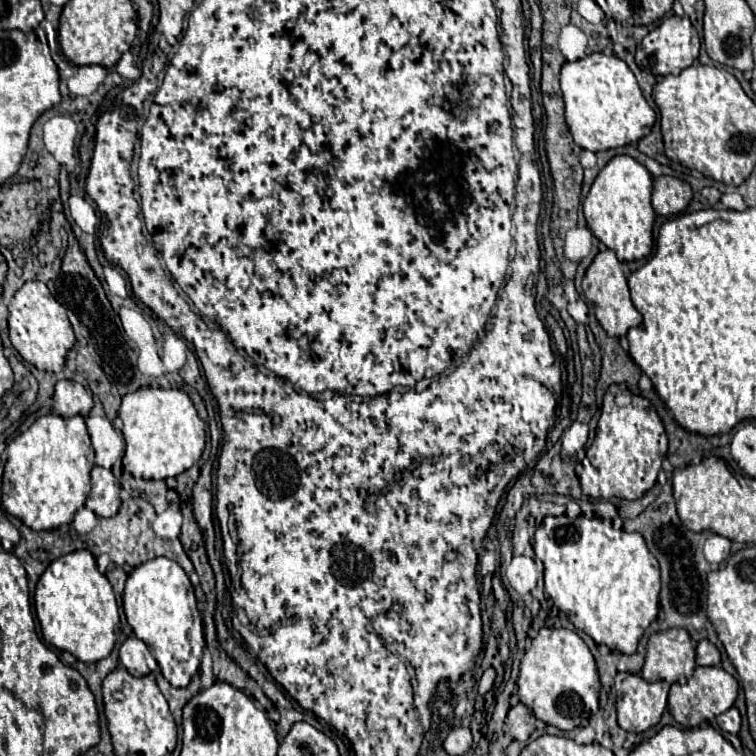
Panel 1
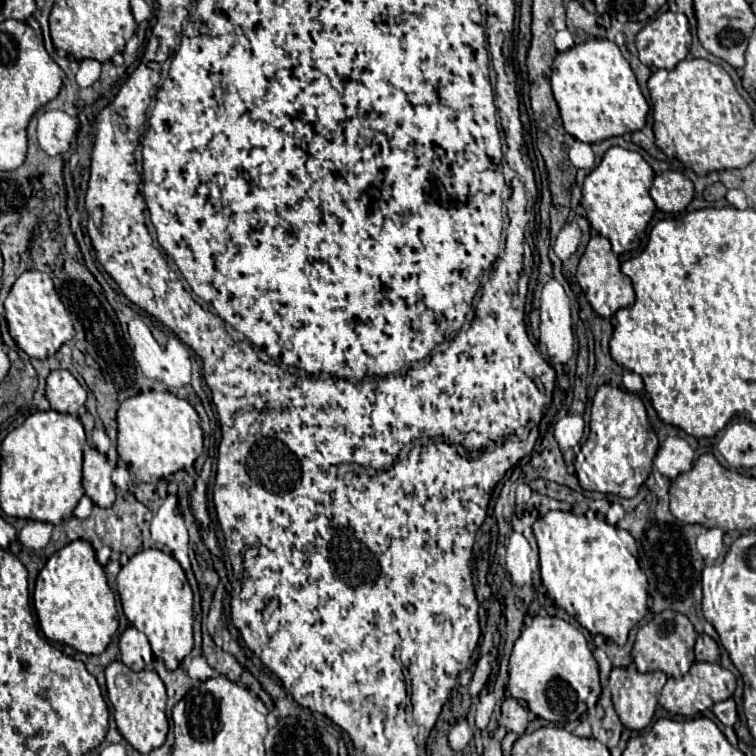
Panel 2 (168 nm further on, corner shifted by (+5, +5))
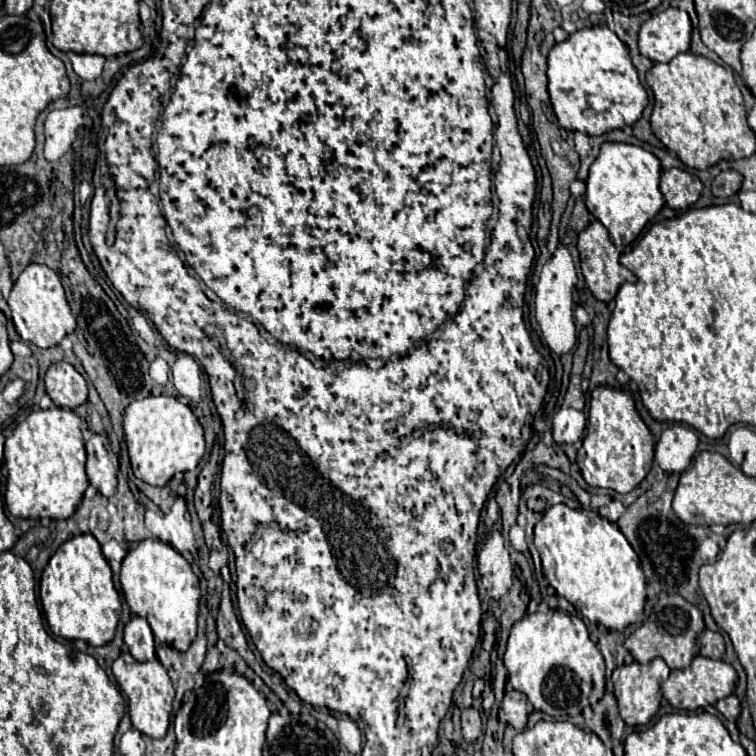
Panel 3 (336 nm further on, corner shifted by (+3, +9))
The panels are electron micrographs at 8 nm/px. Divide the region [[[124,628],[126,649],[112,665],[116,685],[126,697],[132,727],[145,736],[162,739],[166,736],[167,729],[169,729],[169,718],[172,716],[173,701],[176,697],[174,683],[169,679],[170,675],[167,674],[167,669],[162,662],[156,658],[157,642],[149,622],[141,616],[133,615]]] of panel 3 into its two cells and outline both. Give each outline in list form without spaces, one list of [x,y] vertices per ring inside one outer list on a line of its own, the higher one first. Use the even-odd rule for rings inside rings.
[[[133,615],[124,626],[125,648],[138,662],[147,662],[156,658],[157,645],[149,622],[141,616]]]
[[[124,649],[119,658],[113,662],[112,671],[116,678],[116,685],[126,697],[132,727],[153,739],[162,739],[166,736],[176,689],[174,689],[174,683],[169,679],[170,675],[167,674],[167,669],[162,662],[157,658],[147,662],[138,662],[127,649]]]

